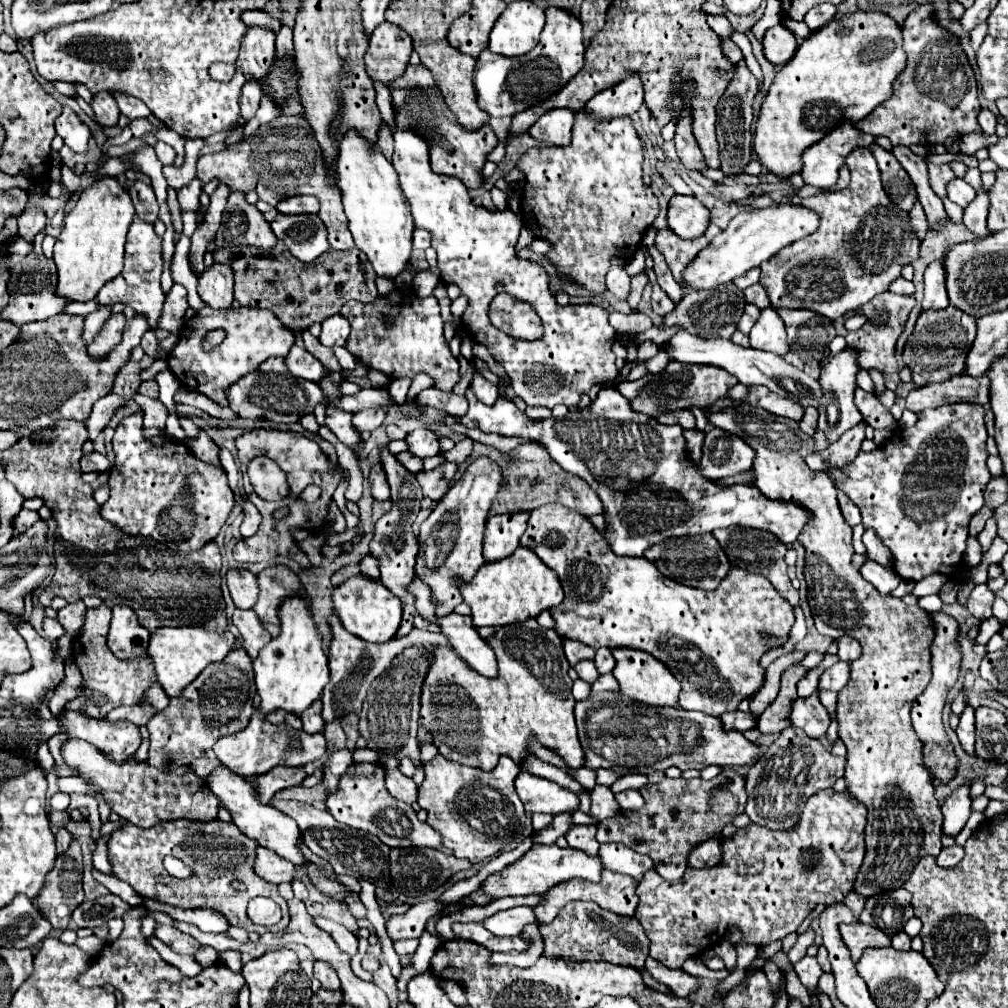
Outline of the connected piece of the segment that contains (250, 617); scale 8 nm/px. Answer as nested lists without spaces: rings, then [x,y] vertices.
[[[235,609],[231,621],[239,629],[239,633],[243,635],[241,645],[245,645],[245,651],[251,655],[251,659],[255,659],[259,649],[271,641],[271,635],[261,627],[255,611],[251,611],[251,609],[247,609],[247,611]]]

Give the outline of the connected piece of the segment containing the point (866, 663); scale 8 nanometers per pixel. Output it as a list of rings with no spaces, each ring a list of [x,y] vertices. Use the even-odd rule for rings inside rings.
[[[723,409],[717,413],[707,413],[707,419],[711,425],[721,427],[729,433],[737,433],[741,439],[749,441],[753,445],[753,451],[757,453],[757,461],[753,461],[755,469],[755,487],[771,497],[771,499],[783,499],[783,501],[799,501],[807,509],[813,511],[813,521],[807,523],[807,531],[799,535],[799,541],[807,549],[805,557],[805,581],[807,581],[807,597],[809,607],[813,611],[815,627],[821,635],[827,637],[841,637],[851,635],[855,637],[863,647],[863,657],[851,663],[851,677],[845,689],[839,691],[839,707],[837,707],[837,721],[839,721],[839,737],[847,745],[847,767],[845,767],[845,781],[847,781],[847,793],[861,801],[867,807],[867,827],[865,827],[865,861],[857,873],[855,879],[855,893],[867,897],[873,897],[877,893],[885,893],[889,889],[903,887],[903,883],[909,879],[909,873],[913,873],[913,865],[921,857],[933,855],[937,857],[941,851],[941,809],[933,795],[935,787],[929,777],[929,773],[923,767],[921,757],[921,741],[917,739],[909,709],[911,701],[925,691],[925,687],[931,681],[931,643],[935,637],[935,629],[931,623],[929,613],[919,609],[917,605],[907,607],[905,603],[887,603],[887,597],[877,593],[877,589],[861,577],[859,571],[851,565],[853,545],[851,545],[851,527],[845,525],[845,519],[841,517],[839,505],[837,505],[837,489],[833,481],[819,471],[813,471],[807,467],[805,457],[813,451],[813,441],[805,433],[799,431],[795,421],[787,419],[787,439],[783,437],[783,429],[777,433],[779,423],[771,423],[771,429],[757,429],[757,423],[753,421],[751,413],[737,413],[737,409]],[[791,445],[801,445],[797,453],[789,453]]]

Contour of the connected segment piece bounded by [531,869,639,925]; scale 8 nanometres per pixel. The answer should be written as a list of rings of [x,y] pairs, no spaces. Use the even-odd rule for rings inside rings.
[[[603,869],[601,871],[601,881],[599,883],[591,883],[591,881],[581,881],[581,879],[573,879],[573,881],[565,881],[553,889],[547,889],[543,893],[543,901],[533,909],[535,917],[537,917],[537,923],[539,925],[547,925],[549,921],[555,919],[555,915],[559,913],[559,909],[563,909],[569,901],[595,901],[597,905],[605,907],[607,911],[613,911],[617,915],[633,915],[635,909],[637,909],[637,903],[639,903],[639,897],[635,893],[635,881],[633,877],[625,877],[623,873],[613,873],[609,869]]]

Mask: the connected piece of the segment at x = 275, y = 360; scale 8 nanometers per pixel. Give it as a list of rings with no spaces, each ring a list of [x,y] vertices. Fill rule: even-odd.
[[[271,357],[259,365],[259,371],[261,373],[287,373],[287,367],[281,357]]]

